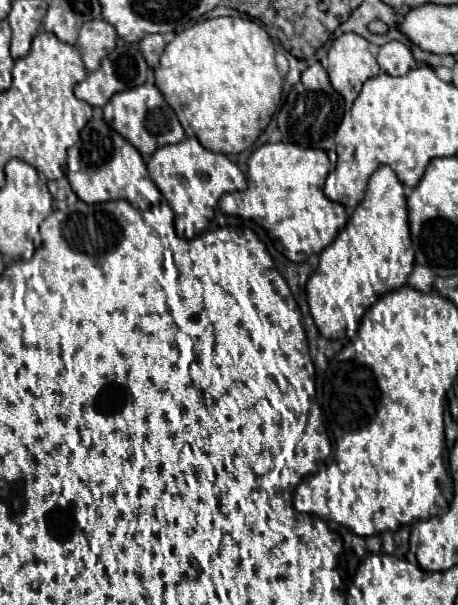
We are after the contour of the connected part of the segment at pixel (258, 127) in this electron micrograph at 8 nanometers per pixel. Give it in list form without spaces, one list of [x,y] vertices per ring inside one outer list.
[[[216,17],[192,25],[166,45],[154,73],[156,87],[164,95],[166,103],[176,111],[184,131],[194,131],[196,139],[216,153],[238,155],[252,147],[281,105],[282,77],[274,63],[274,43],[252,19]]]

